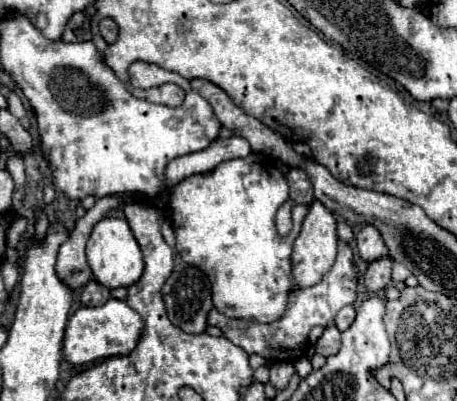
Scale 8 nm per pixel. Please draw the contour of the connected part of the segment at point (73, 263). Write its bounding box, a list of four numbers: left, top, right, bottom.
[57,194,133,288]

